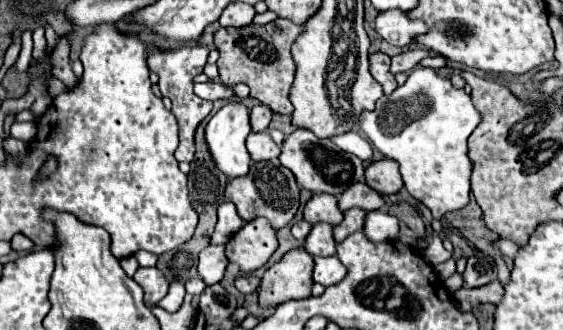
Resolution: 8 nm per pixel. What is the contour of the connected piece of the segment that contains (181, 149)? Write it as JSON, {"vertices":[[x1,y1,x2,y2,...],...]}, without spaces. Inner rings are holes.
{"vertices":[[193,45,193,47,181,47,181,49,175,49,175,51,167,51,167,53,151,49,151,53,147,57,149,69,159,75,159,89,161,89,163,97,169,97,173,101,173,109,171,111,173,111,173,115,179,121,179,147,175,151,175,159,179,163,193,159,193,153,195,153,193,133,195,133,197,125,209,115,209,111,213,107,211,101,199,99,193,93,193,77,199,75,199,73,203,73,203,67,207,63,207,55,209,55,207,47]]}

